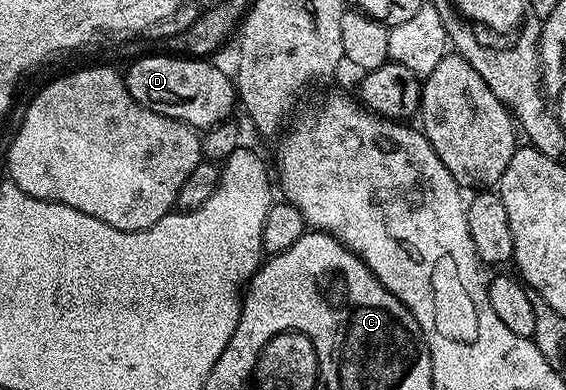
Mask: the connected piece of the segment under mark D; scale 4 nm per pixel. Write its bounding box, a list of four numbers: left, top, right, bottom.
[124,55,236,131]

